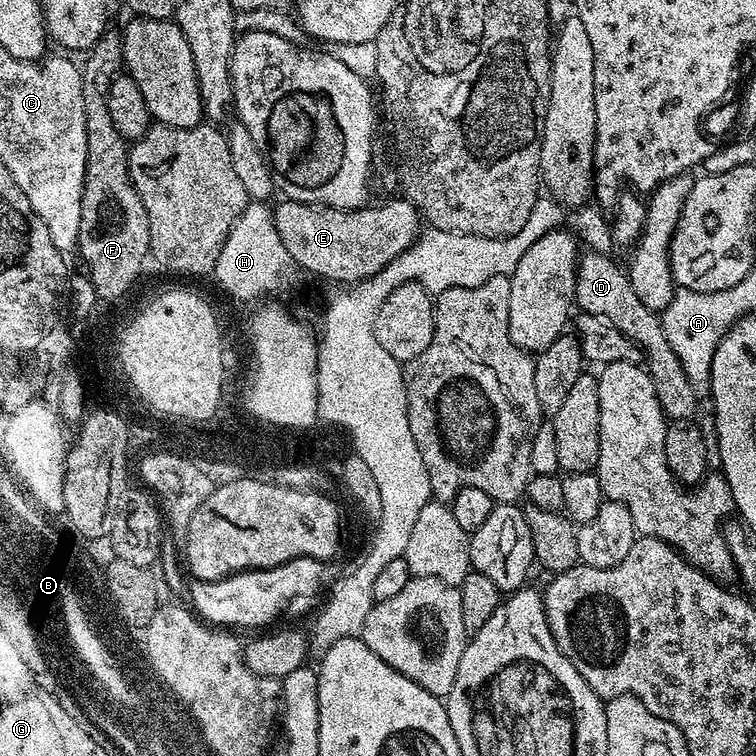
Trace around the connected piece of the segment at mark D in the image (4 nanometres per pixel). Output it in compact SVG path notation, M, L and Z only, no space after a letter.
M589 250L579 257L576 266L575 307L580 312L606 318L618 331L626 334L626 338L630 338L640 349L643 359L648 359L646 368L652 377L654 390L658 394L658 402L665 417L672 422L691 421L697 415L698 395L690 380L686 378L686 370L682 370L678 354L674 354L670 342L666 342L659 315L642 304L642 299L638 298L634 286L631 285L629 273L623 267L620 269L612 259L611 255Z

